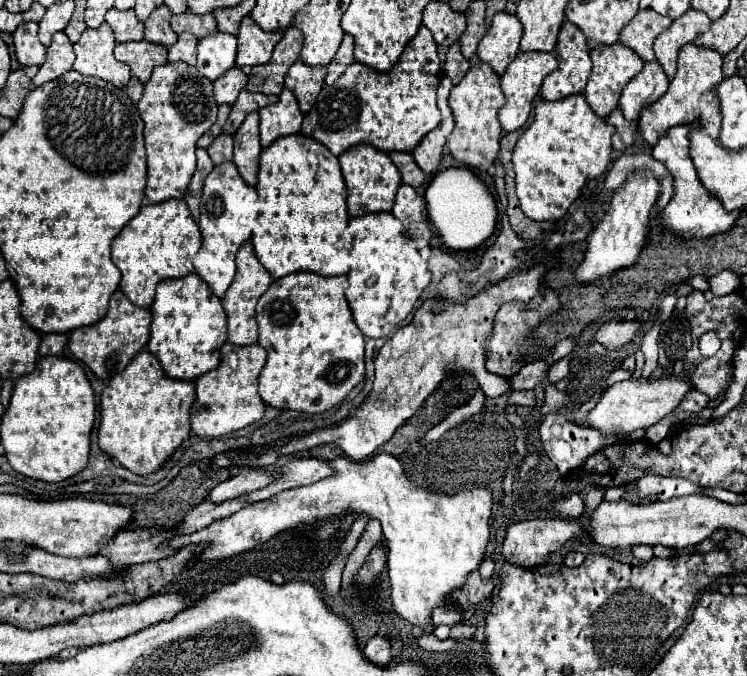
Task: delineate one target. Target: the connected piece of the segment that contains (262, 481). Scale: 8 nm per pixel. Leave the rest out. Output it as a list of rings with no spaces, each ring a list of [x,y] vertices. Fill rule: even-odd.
[[[248,470],[248,472],[240,472],[232,478],[228,478],[226,482],[222,482],[218,488],[214,488],[208,498],[212,502],[224,502],[230,498],[238,498],[246,492],[254,492],[258,488],[264,488],[268,482],[272,482],[278,474],[272,472],[268,474],[268,470]]]

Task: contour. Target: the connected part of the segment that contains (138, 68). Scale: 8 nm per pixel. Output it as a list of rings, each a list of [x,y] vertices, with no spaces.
[[[128,42],[128,44],[116,44],[114,48],[114,56],[116,60],[124,62],[130,66],[132,74],[146,84],[152,70],[160,64],[166,64],[166,48],[160,44],[152,44],[152,42]]]

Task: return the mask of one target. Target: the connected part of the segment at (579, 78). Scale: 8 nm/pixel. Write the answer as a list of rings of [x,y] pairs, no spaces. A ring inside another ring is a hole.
[[[564,22],[558,34],[558,68],[544,78],[540,96],[544,100],[562,100],[584,92],[592,62],[586,46],[586,36],[572,22]]]

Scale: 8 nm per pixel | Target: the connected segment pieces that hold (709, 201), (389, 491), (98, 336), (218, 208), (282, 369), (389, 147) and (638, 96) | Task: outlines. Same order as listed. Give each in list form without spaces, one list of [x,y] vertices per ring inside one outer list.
[[[676,126],[670,130],[668,136],[662,136],[658,140],[658,144],[654,146],[654,158],[664,162],[666,168],[672,172],[674,176],[674,196],[668,202],[666,210],[660,214],[662,216],[662,228],[672,230],[676,234],[680,234],[682,238],[708,238],[720,232],[726,232],[730,228],[730,212],[724,210],[722,202],[716,200],[716,196],[712,196],[700,182],[696,168],[692,164],[692,158],[688,154],[688,134],[694,126]]]
[[[376,454],[374,458],[368,458],[364,462],[354,462],[348,458],[334,458],[328,460],[330,468],[334,470],[332,476],[326,476],[310,486],[300,486],[292,490],[284,490],[280,494],[274,494],[268,500],[254,502],[244,506],[240,512],[214,520],[206,528],[186,534],[186,536],[176,536],[170,540],[170,546],[182,548],[186,544],[200,544],[206,542],[208,548],[198,556],[198,562],[210,562],[210,560],[220,560],[228,558],[246,550],[252,550],[260,542],[268,542],[276,534],[284,530],[292,530],[300,524],[324,520],[330,516],[344,516],[348,512],[356,514],[368,514],[376,520],[380,520],[384,538],[388,542],[388,574],[390,574],[390,596],[392,596],[392,606],[394,612],[408,620],[412,626],[418,626],[420,630],[428,630],[434,626],[432,622],[432,610],[438,606],[448,604],[448,596],[456,590],[460,590],[466,584],[466,576],[474,570],[478,570],[480,562],[486,556],[486,548],[490,542],[490,514],[492,514],[492,494],[486,488],[472,488],[464,490],[456,496],[446,496],[446,494],[434,494],[424,488],[414,486],[406,472],[402,470],[400,462],[390,456],[390,454]]]
[[[116,290],[110,298],[110,310],[108,310],[106,318],[102,318],[100,322],[92,324],[92,326],[76,328],[74,332],[70,332],[68,350],[80,362],[84,362],[98,378],[104,378],[104,380],[114,378],[128,366],[128,362],[138,352],[142,352],[146,348],[146,344],[150,340],[150,322],[152,322],[150,310],[134,306],[120,290]]]
[[[224,162],[220,166],[214,166],[210,176],[204,182],[204,194],[200,202],[200,232],[202,232],[202,246],[194,256],[194,270],[196,274],[208,284],[208,288],[222,298],[232,284],[232,278],[236,274],[236,252],[238,248],[250,240],[254,222],[260,214],[260,196],[252,186],[246,186],[246,182],[240,178],[238,168],[232,162]]]
[[[294,272],[278,278],[260,296],[256,320],[260,328],[258,344],[266,348],[268,362],[260,372],[260,396],[264,404],[280,410],[298,410],[318,414],[334,408],[348,392],[364,380],[364,334],[358,330],[352,310],[346,302],[346,276],[320,276],[314,272]]]
[[[420,26],[390,72],[378,72],[354,62],[334,86],[324,86],[316,104],[304,116],[302,134],[322,142],[334,156],[358,144],[370,144],[382,152],[412,152],[440,122],[440,110],[436,106],[438,82],[440,60],[436,42],[430,30]]]
[[[646,62],[642,72],[636,74],[622,90],[620,96],[620,110],[628,120],[638,120],[640,112],[644,106],[654,104],[660,96],[666,94],[668,90],[668,76],[660,68],[660,64]]]

